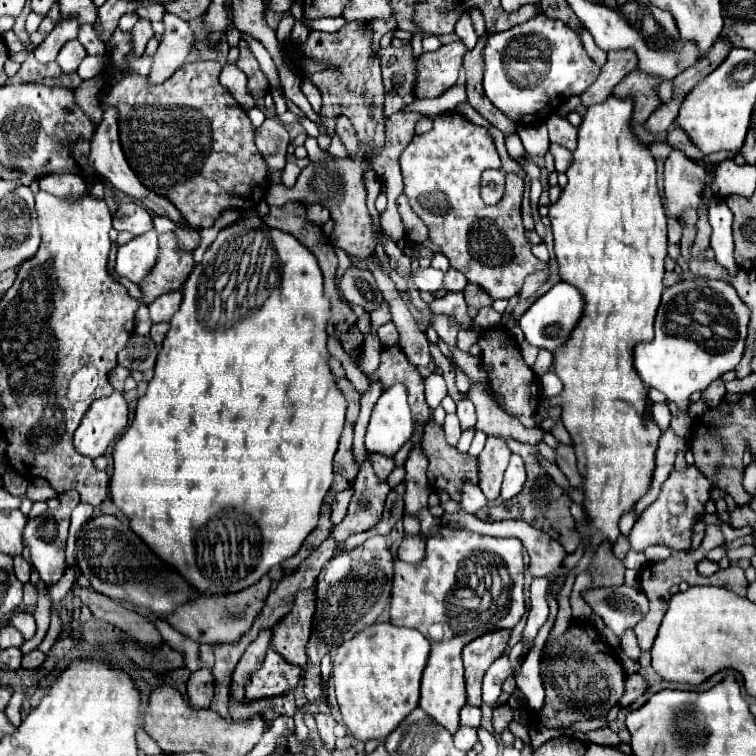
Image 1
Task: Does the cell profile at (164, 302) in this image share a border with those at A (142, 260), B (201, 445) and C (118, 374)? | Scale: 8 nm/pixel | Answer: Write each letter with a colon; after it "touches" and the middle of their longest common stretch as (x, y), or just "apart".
A: apart
B: touches (179, 306)
C: apart

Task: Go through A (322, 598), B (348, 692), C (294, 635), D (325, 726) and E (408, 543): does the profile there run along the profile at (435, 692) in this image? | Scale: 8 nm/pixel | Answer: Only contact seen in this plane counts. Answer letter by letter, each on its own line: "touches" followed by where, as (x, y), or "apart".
A: touches (392, 583)
B: touches (423, 671)
C: apart
D: apart
E: touches (415, 564)

